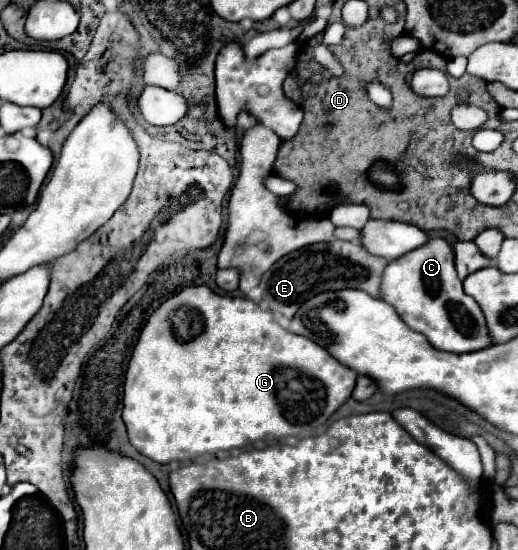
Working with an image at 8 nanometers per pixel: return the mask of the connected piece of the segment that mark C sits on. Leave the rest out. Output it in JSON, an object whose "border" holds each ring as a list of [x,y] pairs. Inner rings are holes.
{"border":[[[434,236],[418,250],[390,260],[382,274],[380,300],[394,306],[408,328],[424,334],[428,342],[446,352],[476,352],[492,344],[484,324],[484,314],[474,298],[466,296],[456,276],[452,244]]]}

